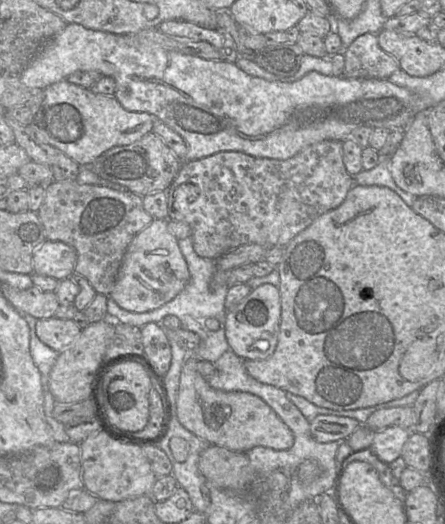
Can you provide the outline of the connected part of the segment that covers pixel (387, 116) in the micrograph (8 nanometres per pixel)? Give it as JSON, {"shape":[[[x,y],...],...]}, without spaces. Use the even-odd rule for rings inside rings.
{"shape":[[[68,23],[63,31],[45,41],[26,68],[19,74],[19,78],[24,85],[34,92],[65,80],[70,74],[87,71],[97,72],[101,74],[102,77],[110,77],[115,81],[115,91],[113,95],[123,108],[130,112],[146,112],[151,114],[156,120],[161,121],[177,132],[187,145],[187,154],[183,161],[194,161],[224,151],[236,151],[254,157],[285,160],[293,157],[303,149],[325,140],[344,141],[350,136],[352,131],[361,127],[371,127],[373,129],[382,127],[388,130],[404,130],[418,113],[429,109],[429,100],[427,98],[420,97],[409,89],[394,85],[387,79],[346,78],[333,75],[326,76],[313,71],[294,82],[268,81],[247,74],[237,67],[235,63],[206,60],[197,56],[166,50],[157,44],[140,40],[134,34],[114,34],[90,29],[78,23]]]}

